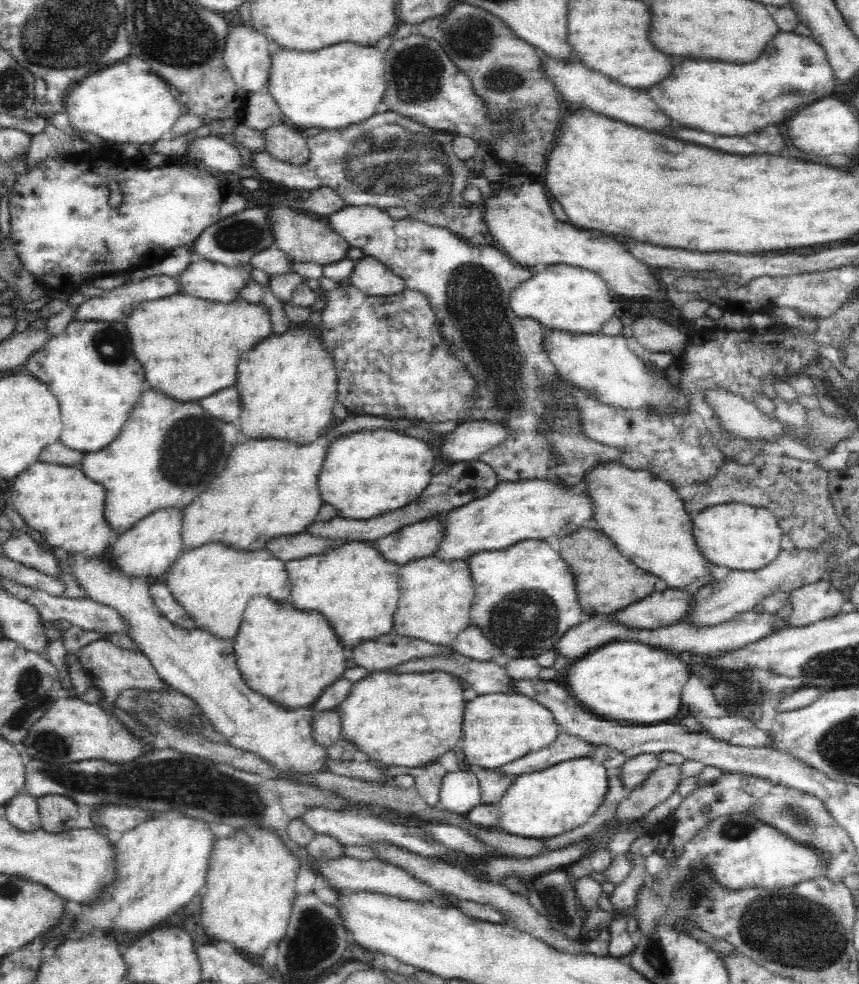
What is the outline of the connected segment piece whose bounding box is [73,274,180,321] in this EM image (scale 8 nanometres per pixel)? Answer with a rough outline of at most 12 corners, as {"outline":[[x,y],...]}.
{"outline":[[165,274],[132,280],[76,306],[73,321],[124,321],[141,302],[180,293]]}

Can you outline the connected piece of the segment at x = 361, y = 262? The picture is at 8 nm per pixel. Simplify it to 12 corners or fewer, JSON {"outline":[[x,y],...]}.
{"outline":[[364,255],[350,284],[370,296],[398,294],[407,286],[386,265]]}

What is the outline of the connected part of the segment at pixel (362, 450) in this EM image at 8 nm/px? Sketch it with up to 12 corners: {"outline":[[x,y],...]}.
{"outline":[[352,432],[318,475],[338,516],[416,500],[435,449],[405,432]]}

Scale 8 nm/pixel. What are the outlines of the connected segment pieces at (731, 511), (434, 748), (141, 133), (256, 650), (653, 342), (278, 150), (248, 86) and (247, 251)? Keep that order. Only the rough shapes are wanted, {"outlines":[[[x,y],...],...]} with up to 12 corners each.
{"outlines":[[[720,503],[693,519],[702,554],[732,571],[777,559],[767,508]],[[373,671],[336,709],[361,757],[423,767],[463,731],[453,674]],[[124,62],[63,102],[72,128],[153,144],[182,115],[164,78]],[[250,597],[231,641],[246,684],[310,707],[349,650],[317,610]],[[657,317],[638,318],[634,338],[646,352],[679,358],[689,336]],[[287,122],[262,130],[264,150],[290,164],[304,164],[310,144]],[[253,25],[230,26],[223,59],[235,83],[266,88],[278,45]],[[251,205],[206,226],[186,247],[197,260],[250,265],[274,245],[266,212]]]}

